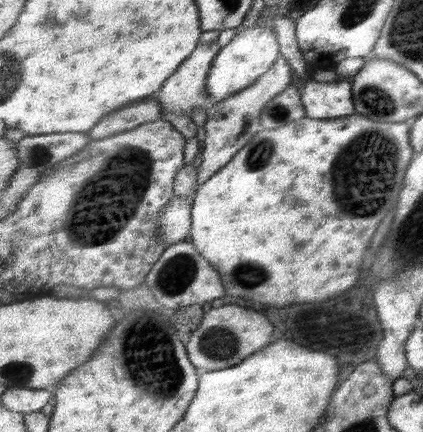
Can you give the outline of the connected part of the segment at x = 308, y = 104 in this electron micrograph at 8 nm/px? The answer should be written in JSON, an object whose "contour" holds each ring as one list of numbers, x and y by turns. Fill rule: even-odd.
{"contour":[[311,78,301,90,308,116,317,119,337,119,357,113,353,89,349,81,319,83]]}

